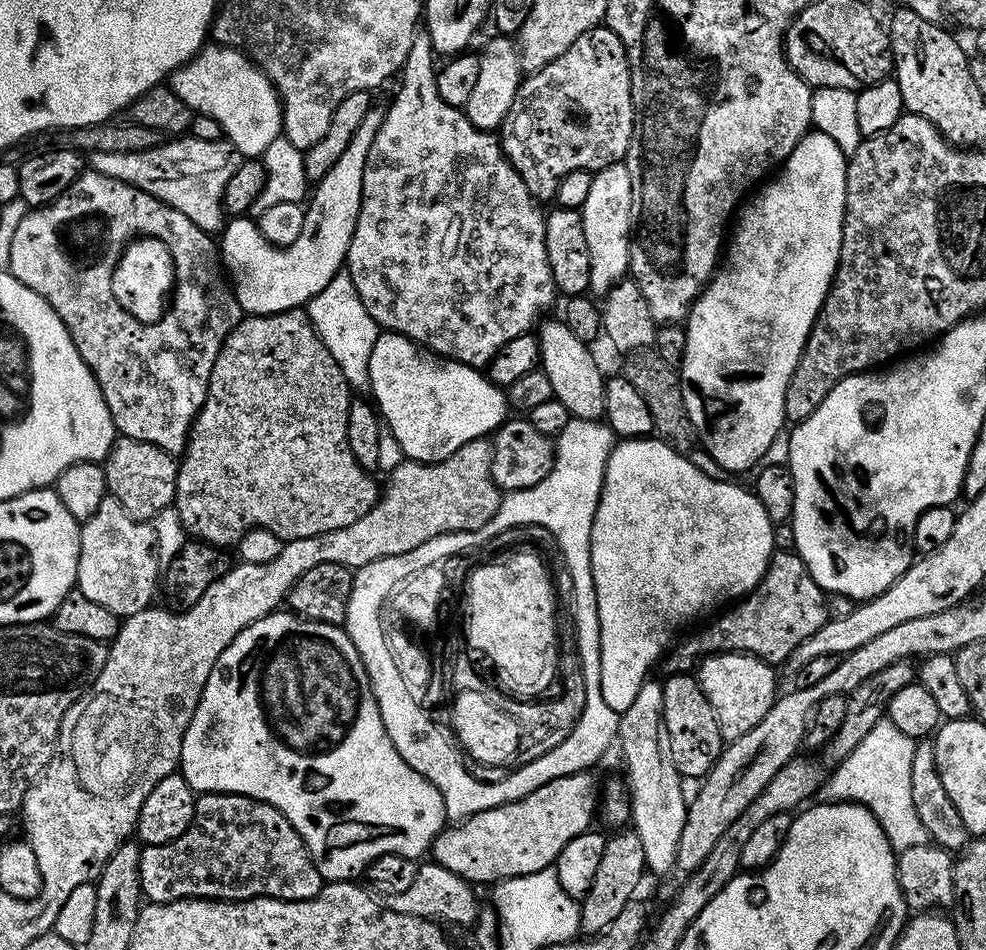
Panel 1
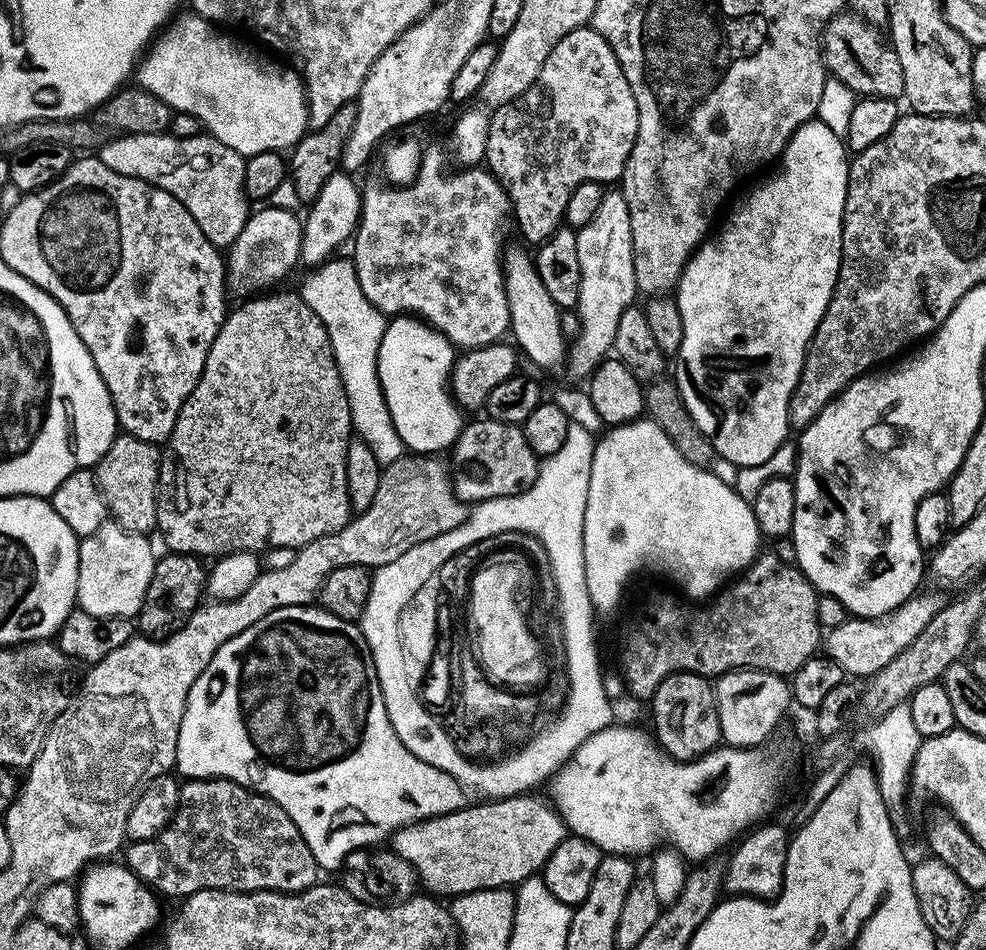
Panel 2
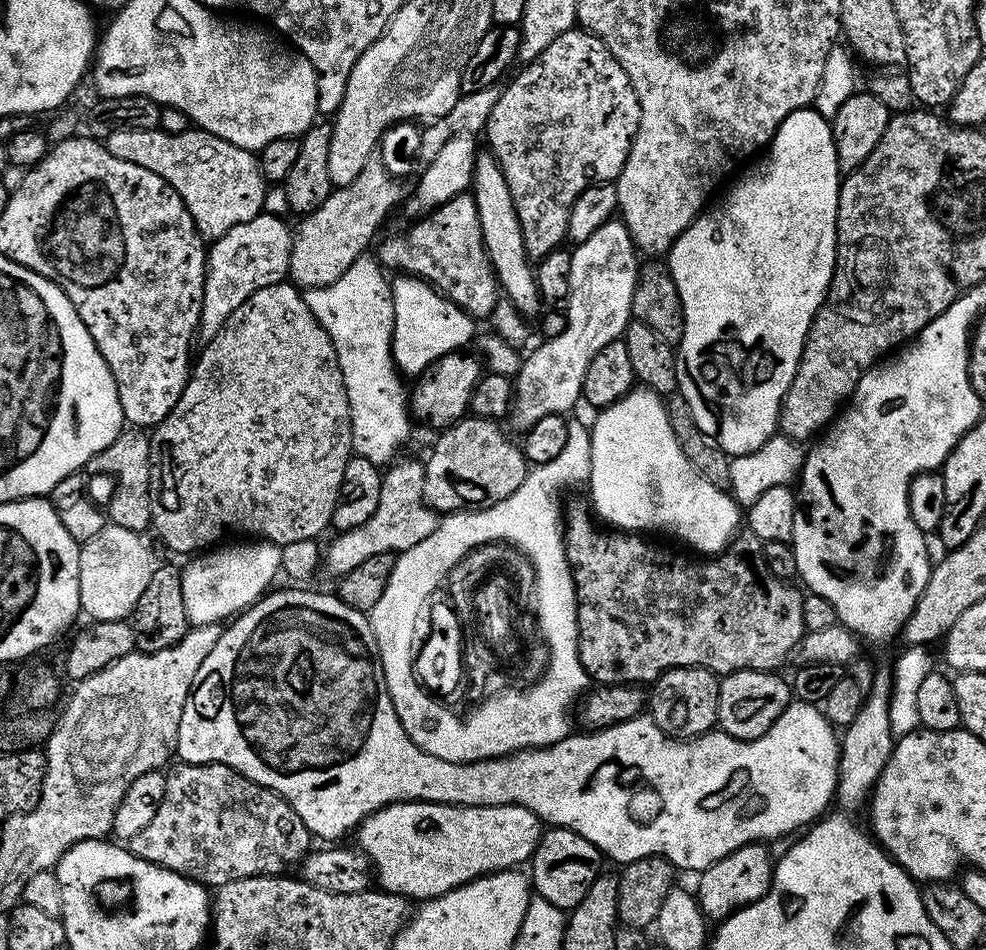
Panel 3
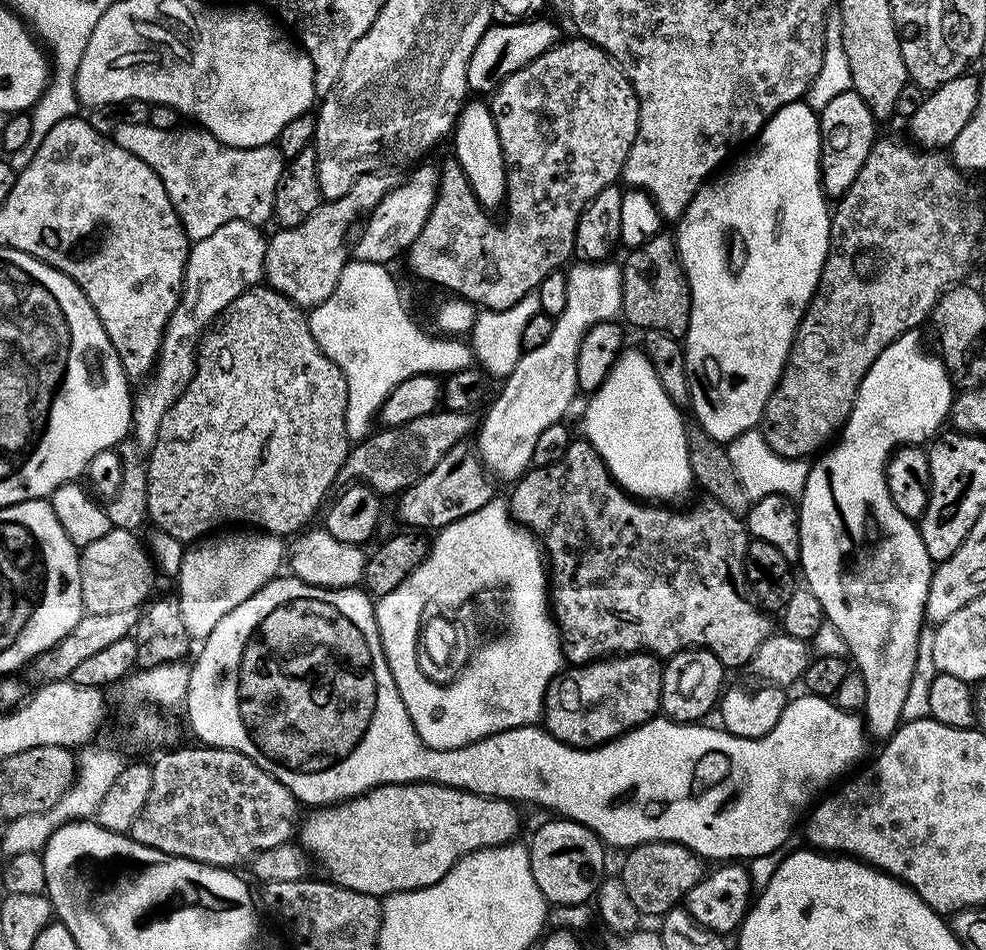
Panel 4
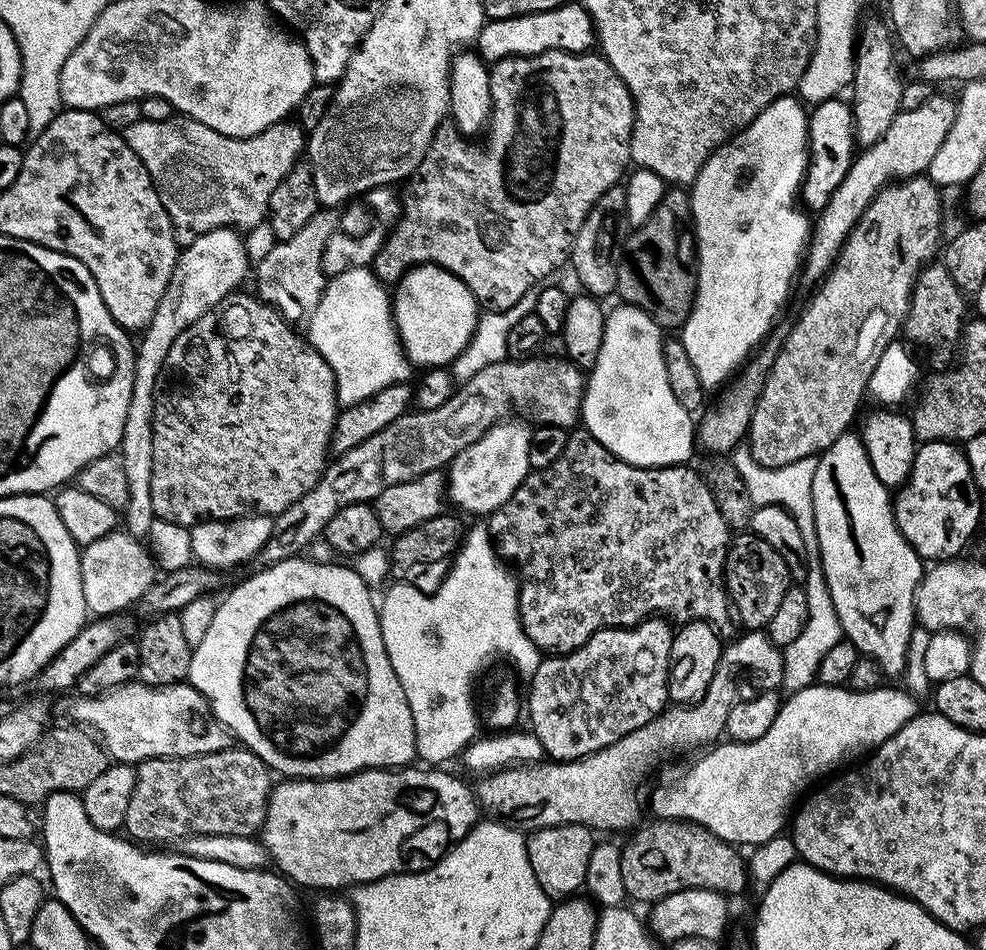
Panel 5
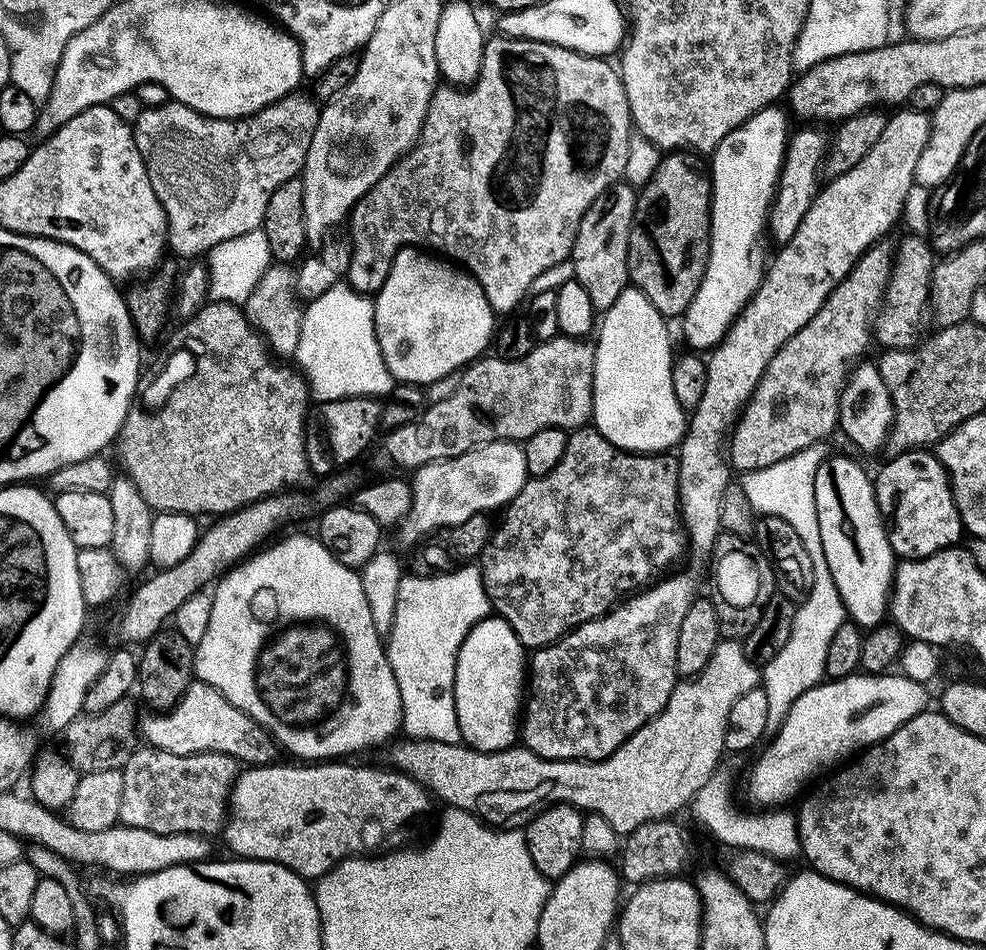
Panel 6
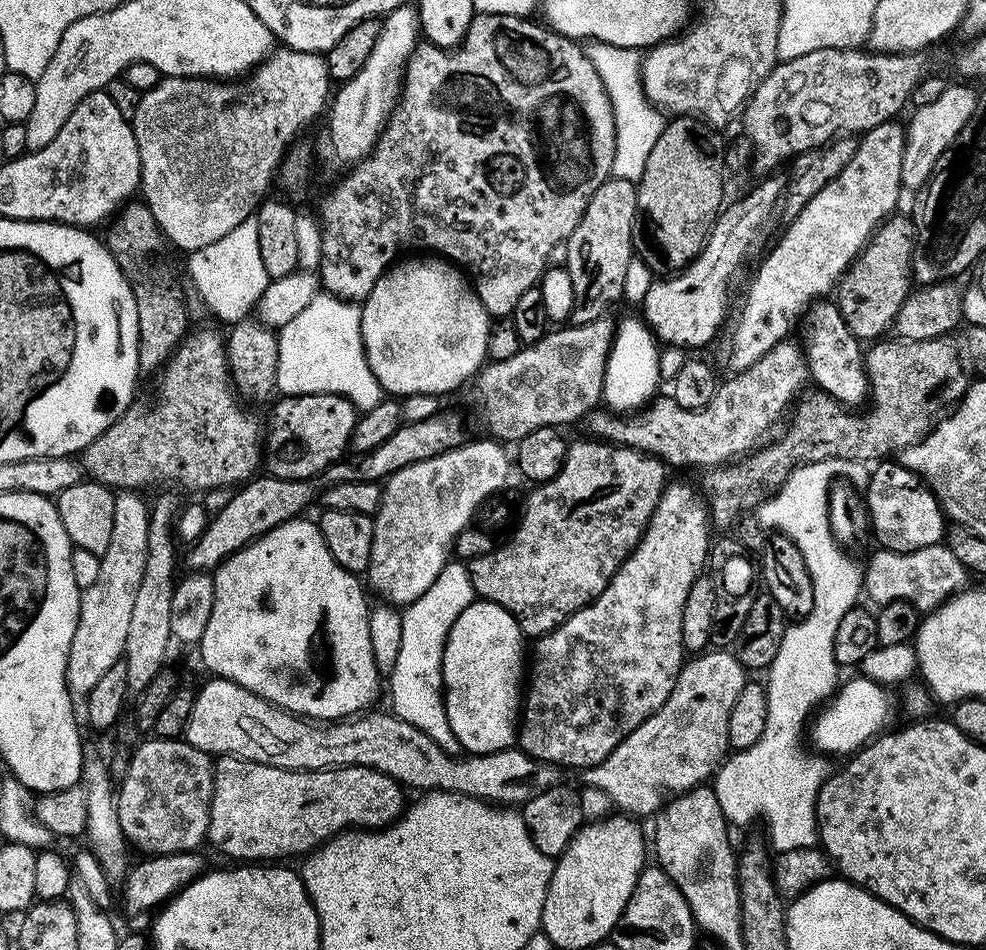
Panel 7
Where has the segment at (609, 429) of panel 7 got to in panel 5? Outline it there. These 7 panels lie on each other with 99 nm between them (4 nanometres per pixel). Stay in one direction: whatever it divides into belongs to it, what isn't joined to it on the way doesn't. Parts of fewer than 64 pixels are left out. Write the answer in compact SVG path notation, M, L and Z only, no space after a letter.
M927 175L911 176L909 180L897 180L888 184L874 197L870 202L870 206L866 206L862 218L858 218L858 222L850 230L842 250L837 254L832 269L824 275L823 280L819 281L818 287L815 289L817 292L809 298L808 305L801 310L800 317L793 322L788 337L786 335L783 337L780 352L774 358L771 370L768 371L768 377L762 386L762 394L754 406L754 414L750 418L750 426L746 437L746 447L750 450L754 462L758 462L767 468L777 468L778 466L790 466L790 462L798 462L802 458L819 457L820 453L827 450L840 435L853 427L852 419L856 416L856 410L859 408L860 402L866 398L868 383L882 358L882 354L901 335L904 318L908 315L916 275L925 264L935 261L941 251L940 192L941 189L933 184Z

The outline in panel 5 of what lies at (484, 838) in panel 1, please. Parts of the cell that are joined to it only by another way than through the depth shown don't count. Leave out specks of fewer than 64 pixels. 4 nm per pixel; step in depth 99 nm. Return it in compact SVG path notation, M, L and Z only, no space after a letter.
M405 766L398 769L390 768L364 768L361 772L355 772L349 776L342 776L339 780L298 780L284 778L273 787L268 796L268 809L262 829L262 839L268 859L278 869L281 876L287 878L293 885L304 888L324 888L320 890L351 890L357 884L369 884L375 880L381 880L387 876L393 876L395 872L403 872L405 868L409 872L424 872L432 864L439 862L445 852L452 847L453 843L461 840L465 834L481 819L482 809L476 802L475 791L468 788L456 776L448 772L440 772L436 766Z

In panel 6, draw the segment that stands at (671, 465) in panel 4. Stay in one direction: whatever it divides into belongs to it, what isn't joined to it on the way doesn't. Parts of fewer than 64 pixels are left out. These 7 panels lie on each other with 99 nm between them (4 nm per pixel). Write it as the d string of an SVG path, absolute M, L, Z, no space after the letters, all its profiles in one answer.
M629 286L622 294L618 294L618 302L614 302L614 306L603 313L595 333L596 361L591 423L614 446L625 448L628 452L664 454L675 449L684 439L686 412L681 408L678 398L674 398L674 386L670 386L674 351L668 341L668 328L664 324L667 324L665 317L648 301L646 294Z

